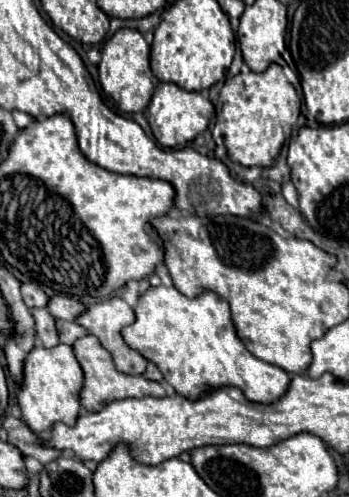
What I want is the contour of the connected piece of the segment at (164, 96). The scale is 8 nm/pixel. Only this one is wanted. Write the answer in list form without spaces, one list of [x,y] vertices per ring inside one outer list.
[[[159,83],[146,109],[147,121],[153,136],[164,148],[184,148],[209,125],[211,115],[215,113],[213,103],[197,91],[185,91],[175,83]]]

